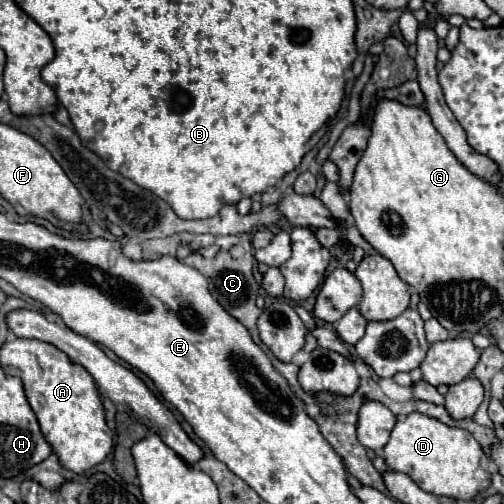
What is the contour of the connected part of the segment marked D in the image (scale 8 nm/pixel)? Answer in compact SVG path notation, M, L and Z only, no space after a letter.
M411 412L397 420L383 448L383 458L387 468L411 476L417 486L437 496L471 500L491 484L491 474L487 470L489 456L477 440L463 428L451 428L421 412Z

